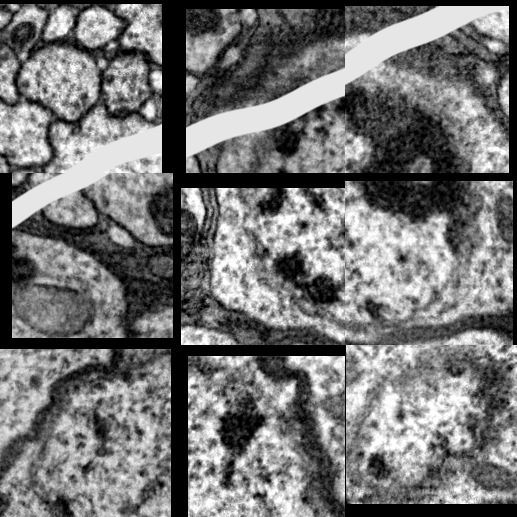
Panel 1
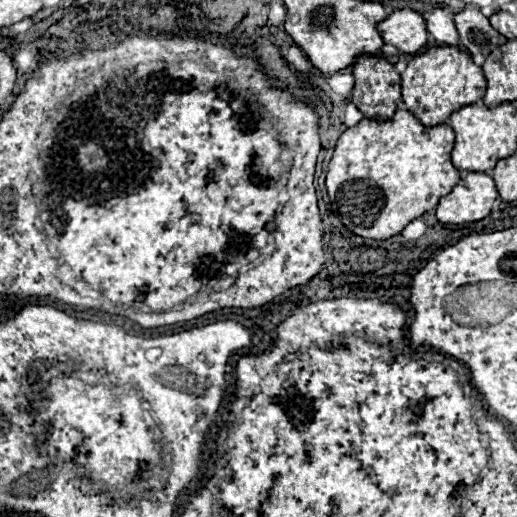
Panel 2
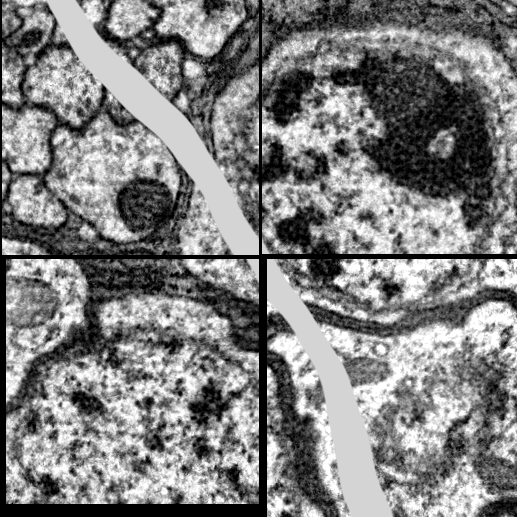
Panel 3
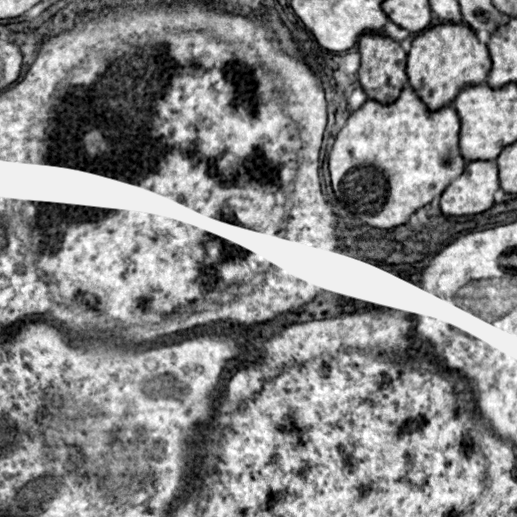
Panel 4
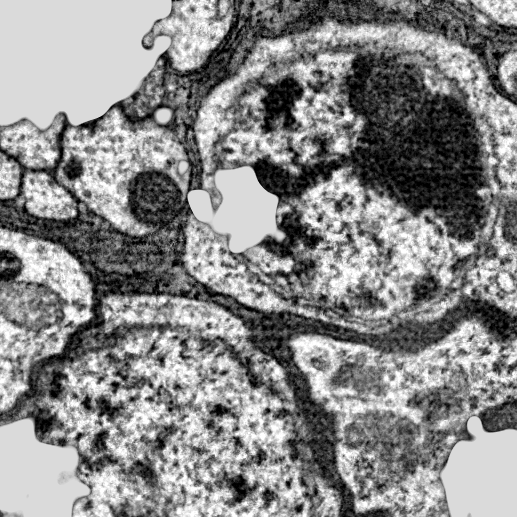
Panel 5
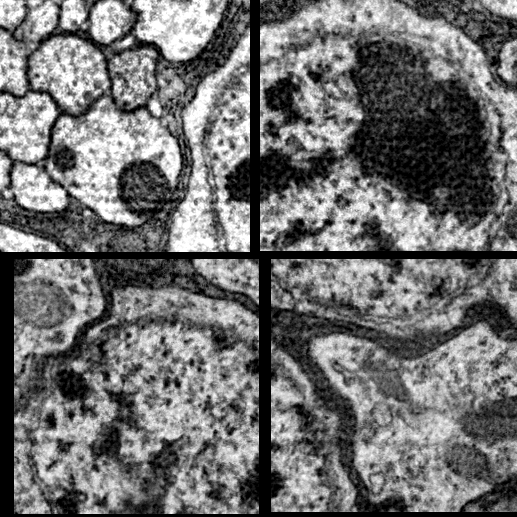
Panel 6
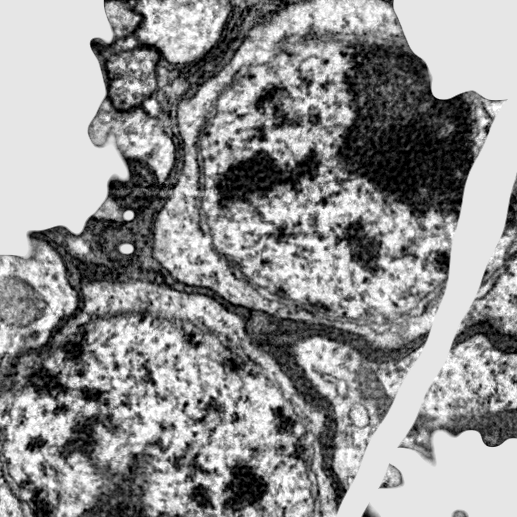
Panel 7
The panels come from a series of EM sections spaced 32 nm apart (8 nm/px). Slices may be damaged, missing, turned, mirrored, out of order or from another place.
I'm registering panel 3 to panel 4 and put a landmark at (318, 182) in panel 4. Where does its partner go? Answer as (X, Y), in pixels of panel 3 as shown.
(191, 194)

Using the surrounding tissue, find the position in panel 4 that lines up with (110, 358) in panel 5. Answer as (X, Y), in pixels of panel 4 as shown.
(400, 375)

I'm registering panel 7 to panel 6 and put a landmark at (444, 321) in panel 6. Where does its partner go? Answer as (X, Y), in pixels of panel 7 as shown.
(421, 322)

